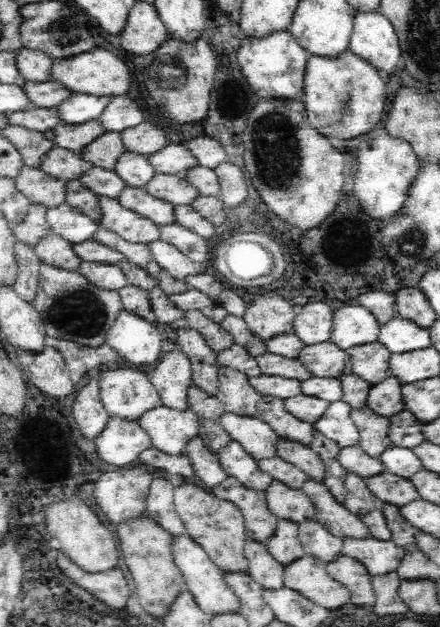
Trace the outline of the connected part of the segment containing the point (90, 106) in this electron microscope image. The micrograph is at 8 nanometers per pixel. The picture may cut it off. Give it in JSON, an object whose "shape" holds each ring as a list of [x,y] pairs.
{"shape":[[[72,93],[57,106],[57,113],[64,124],[82,124],[97,119],[111,102],[111,95]]]}

